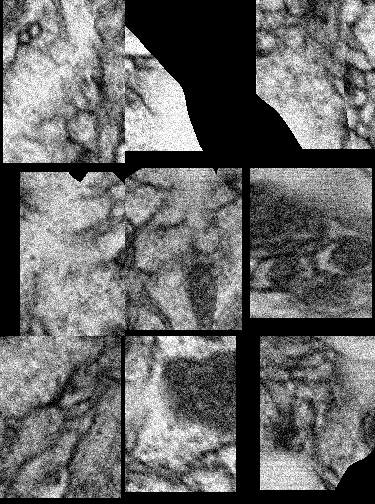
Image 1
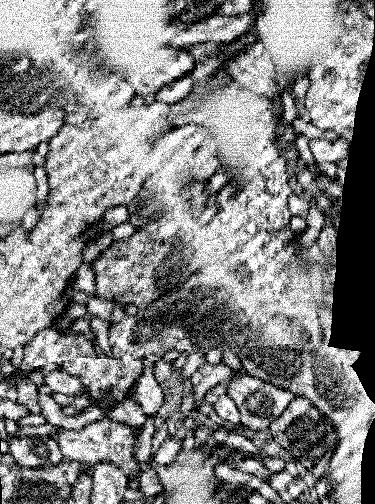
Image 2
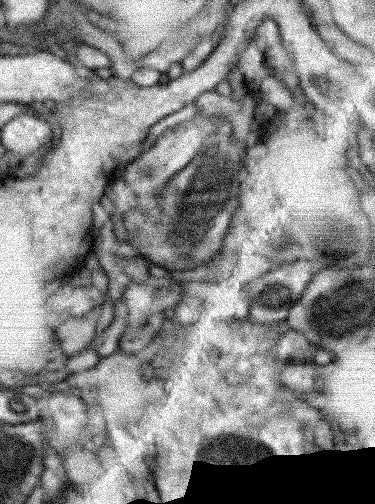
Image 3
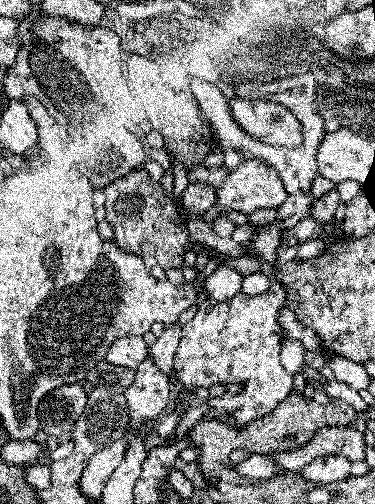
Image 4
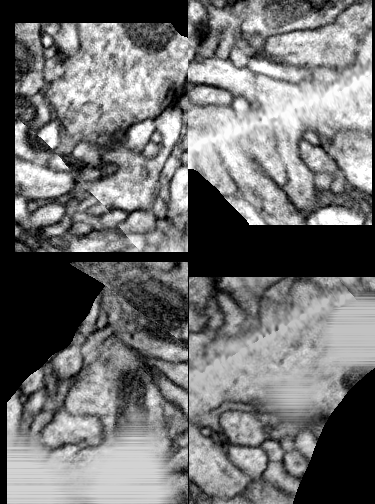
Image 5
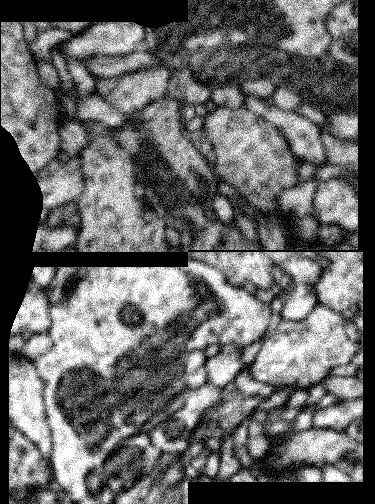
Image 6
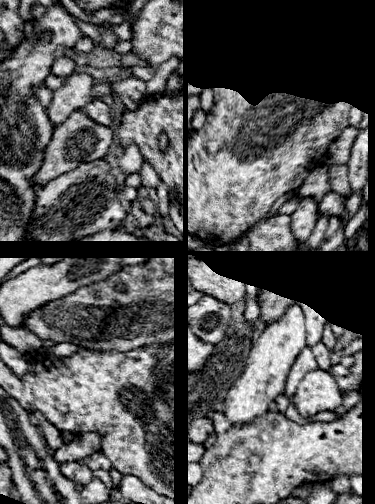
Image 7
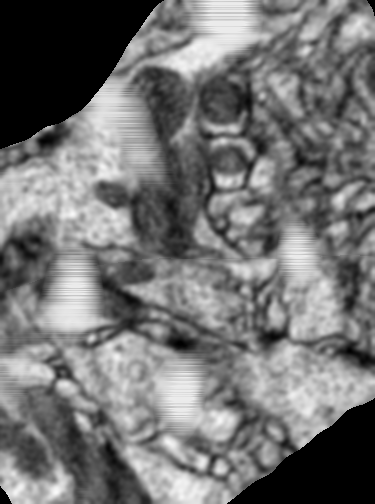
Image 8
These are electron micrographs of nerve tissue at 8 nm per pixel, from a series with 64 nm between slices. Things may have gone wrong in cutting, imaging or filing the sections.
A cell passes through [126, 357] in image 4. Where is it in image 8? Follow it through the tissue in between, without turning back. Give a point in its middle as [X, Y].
[218, 203]

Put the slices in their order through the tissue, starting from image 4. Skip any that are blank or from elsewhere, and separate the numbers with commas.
4, 1, 6, 8, 2, 7, 3, 5

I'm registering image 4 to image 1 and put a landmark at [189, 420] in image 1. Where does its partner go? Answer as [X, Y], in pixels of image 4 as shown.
[129, 307]

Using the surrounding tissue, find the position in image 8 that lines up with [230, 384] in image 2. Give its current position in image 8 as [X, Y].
[232, 190]

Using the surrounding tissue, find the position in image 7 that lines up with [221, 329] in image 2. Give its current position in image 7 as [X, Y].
[7, 120]

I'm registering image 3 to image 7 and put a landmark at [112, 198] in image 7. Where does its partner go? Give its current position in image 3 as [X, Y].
[329, 341]

